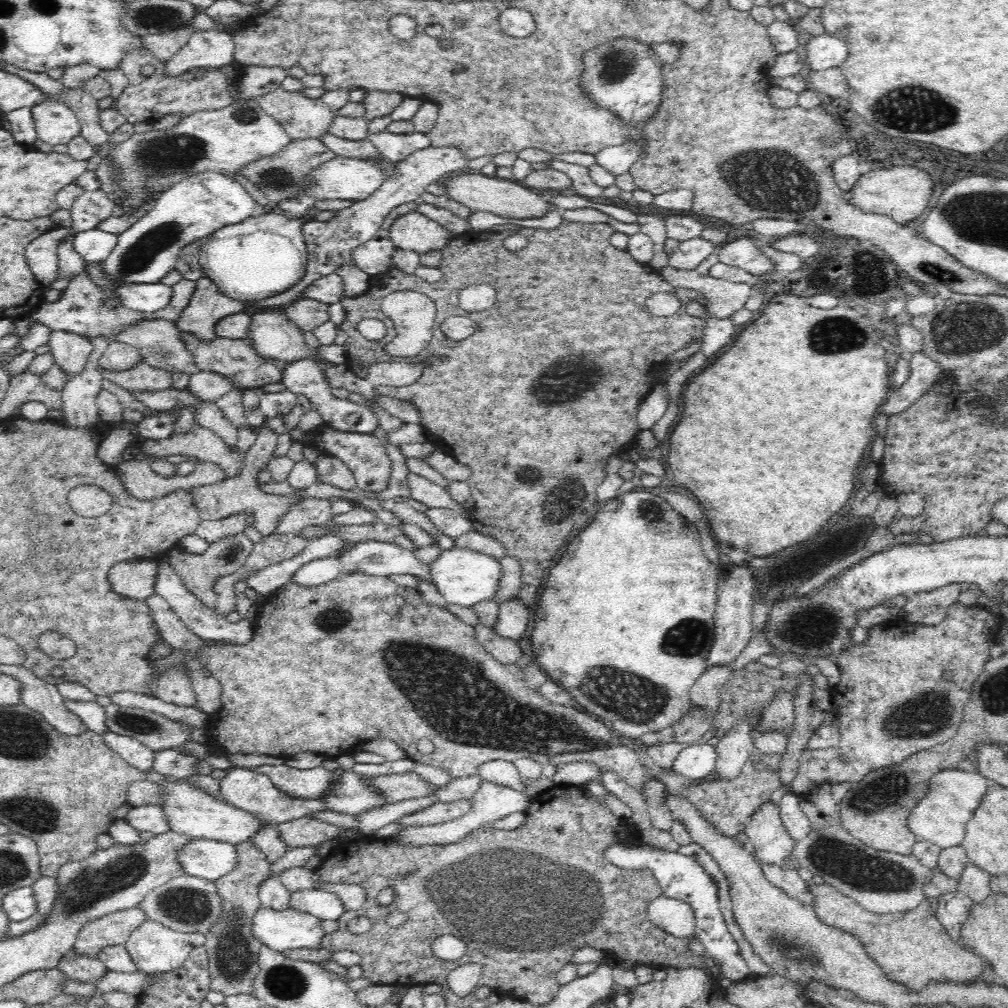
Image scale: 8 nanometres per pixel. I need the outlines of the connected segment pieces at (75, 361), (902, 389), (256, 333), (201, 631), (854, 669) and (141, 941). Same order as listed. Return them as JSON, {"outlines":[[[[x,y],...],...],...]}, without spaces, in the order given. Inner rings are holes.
{"outlines":[[[[52,331],[48,344],[51,346],[54,364],[72,377],[84,370],[88,356],[93,351],[92,342],[68,331]]],[[[922,351],[912,353],[909,360],[910,374],[908,380],[897,389],[893,388],[888,394],[886,404],[882,406],[886,416],[894,416],[908,410],[914,402],[917,402],[927,393],[932,385],[935,385],[943,375],[937,362],[934,362]]],[[[264,308],[250,313],[249,338],[260,357],[296,362],[312,358],[301,329],[292,323],[282,309]]],[[[167,555],[156,561],[158,563],[158,574],[156,574],[156,594],[160,595],[177,614],[181,626],[185,625],[198,638],[212,641],[228,641],[232,644],[244,645],[250,642],[254,629],[253,621],[241,618],[238,622],[230,622],[226,617],[220,616],[215,609],[208,608],[200,602],[185,586],[178,573],[170,566]]],[[[956,600],[947,608],[944,622],[937,625],[912,624],[902,617],[896,617],[892,622],[869,628],[864,642],[852,644],[836,658],[841,677],[839,683],[830,687],[829,691],[841,733],[839,748],[806,749],[799,758],[800,767],[790,786],[792,792],[797,795],[810,794],[819,785],[857,783],[874,770],[898,765],[914,752],[929,750],[955,738],[962,722],[964,706],[972,694],[972,684],[992,658],[990,648],[997,642],[994,634],[998,624],[998,614],[976,607],[976,604],[964,606]],[[944,672],[951,674],[951,679],[944,680]],[[843,754],[846,755],[846,764],[841,760]]],[[[146,919],[138,928],[129,936],[125,942],[125,947],[130,953],[132,960],[136,963],[138,971],[147,974],[157,974],[176,970],[184,964],[189,957],[192,949],[204,945],[206,942],[205,934],[202,932],[187,932],[172,930],[158,922]]]]}

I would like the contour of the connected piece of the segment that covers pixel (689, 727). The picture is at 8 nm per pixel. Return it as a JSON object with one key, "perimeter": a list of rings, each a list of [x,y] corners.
{"perimeter":[[[733,663],[708,667],[689,692],[690,710],[673,724],[674,742],[685,746],[702,739],[713,728],[713,720],[721,701],[721,688],[730,678]]]}

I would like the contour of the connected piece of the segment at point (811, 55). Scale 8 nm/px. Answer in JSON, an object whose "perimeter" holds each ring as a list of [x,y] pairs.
{"perimeter":[[[828,33],[810,38],[805,46],[806,69],[828,70],[839,67],[848,57],[847,44]]]}

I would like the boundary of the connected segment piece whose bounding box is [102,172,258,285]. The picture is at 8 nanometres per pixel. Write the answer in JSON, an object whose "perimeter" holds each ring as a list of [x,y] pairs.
{"perimeter":[[[203,172],[184,178],[152,200],[146,216],[117,235],[116,248],[102,263],[102,269],[108,278],[120,283],[161,283],[168,272],[175,270],[184,246],[208,238],[212,233],[220,234],[225,226],[250,218],[256,206],[256,201],[240,183],[219,172]]]}

